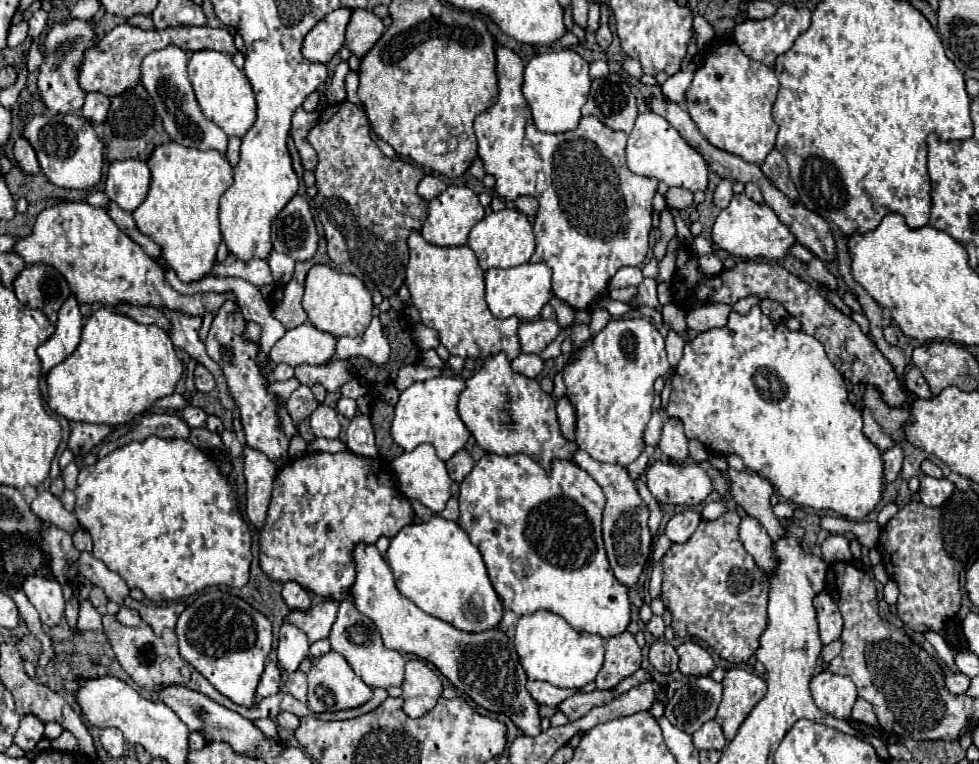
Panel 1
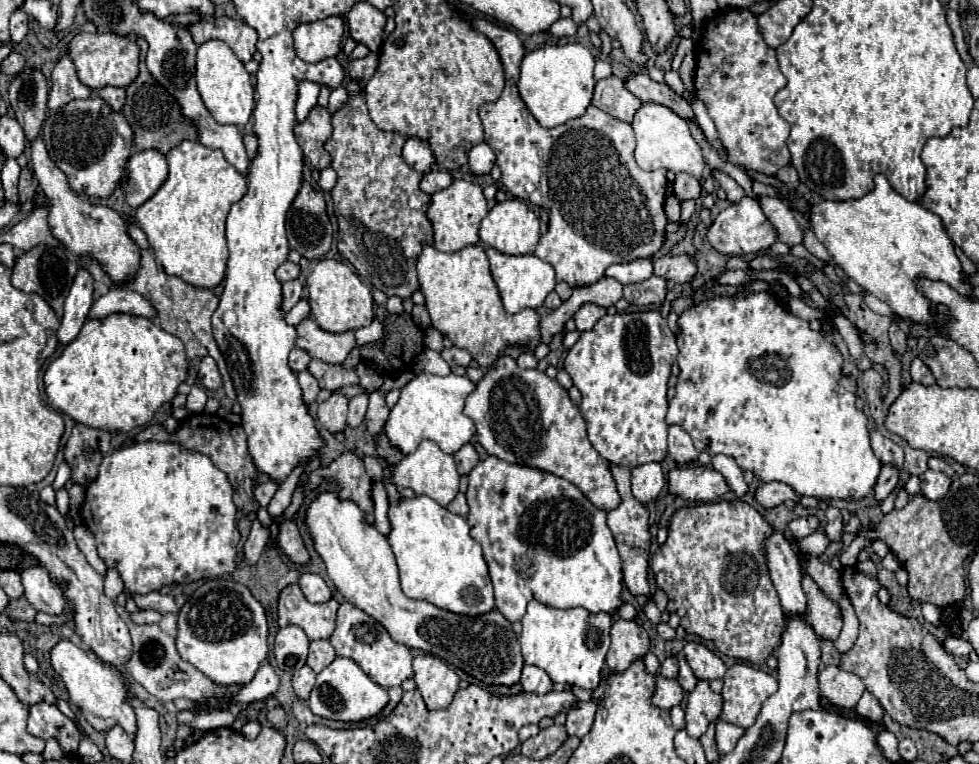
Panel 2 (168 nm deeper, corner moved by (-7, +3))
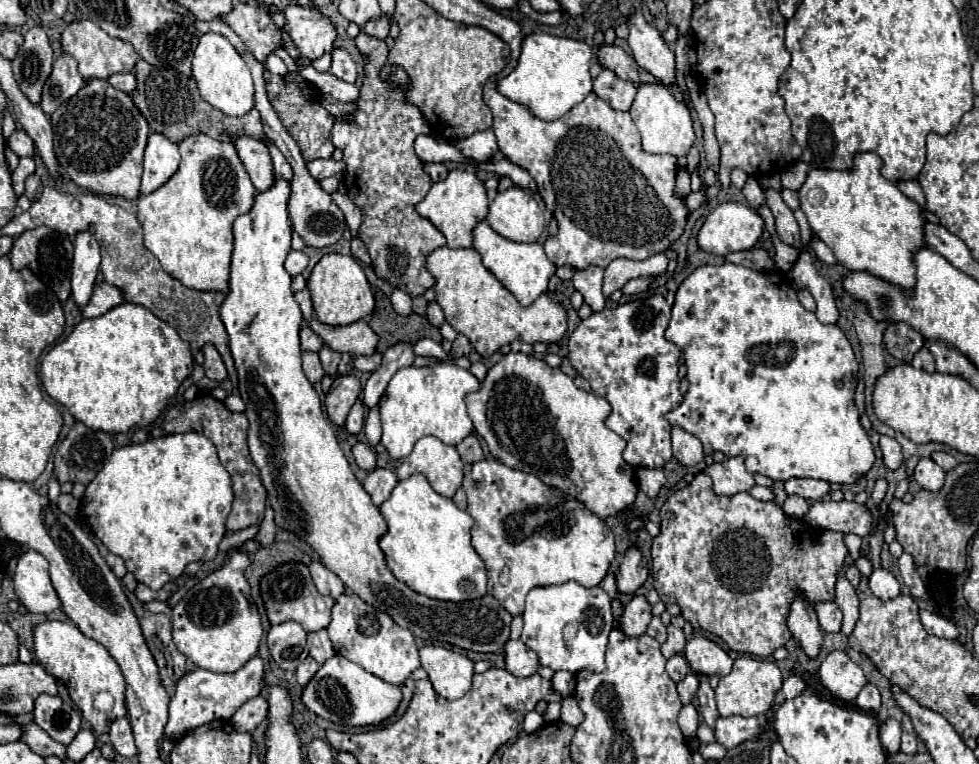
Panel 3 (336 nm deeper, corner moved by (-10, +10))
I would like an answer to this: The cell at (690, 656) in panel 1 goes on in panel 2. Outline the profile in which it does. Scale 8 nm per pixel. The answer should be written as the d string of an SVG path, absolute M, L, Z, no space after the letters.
M688 642L684 646L684 656L698 680L722 678L726 672L726 664L714 652L710 652L706 646L698 642Z

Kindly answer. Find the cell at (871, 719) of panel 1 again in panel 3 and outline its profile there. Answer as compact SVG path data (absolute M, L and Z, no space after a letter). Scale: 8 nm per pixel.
M867 683L867 685L861 689L861 693L857 695L855 703L857 703L857 707L861 707L861 709L865 709L865 711L877 711L879 705L881 705L881 695L879 695L879 691L877 691L875 685Z

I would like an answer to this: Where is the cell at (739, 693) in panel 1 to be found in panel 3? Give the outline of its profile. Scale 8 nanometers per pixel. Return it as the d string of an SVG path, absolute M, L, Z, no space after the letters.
M747 655L737 657L731 673L721 677L719 685L715 689L715 701L717 701L719 715L721 717L729 717L729 715L761 717L761 715L765 715L769 711L769 707L773 705L775 693L781 689L781 683L783 683L783 675L773 661L747 657Z

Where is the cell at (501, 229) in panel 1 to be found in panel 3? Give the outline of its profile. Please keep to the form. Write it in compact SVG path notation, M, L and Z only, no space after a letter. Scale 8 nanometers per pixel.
M521 187L499 191L489 203L487 223L503 237L519 243L537 241L545 229L543 211Z

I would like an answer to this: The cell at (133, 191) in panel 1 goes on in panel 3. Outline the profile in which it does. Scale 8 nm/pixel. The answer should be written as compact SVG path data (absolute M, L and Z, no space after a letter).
M151 133L143 161L145 171L143 171L141 195L149 195L163 183L167 183L179 169L179 159L181 155L173 141L169 141L163 133Z

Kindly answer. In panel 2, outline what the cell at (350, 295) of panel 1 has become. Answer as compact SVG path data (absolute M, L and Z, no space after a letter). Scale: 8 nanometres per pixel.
M320 260L308 276L308 302L320 328L328 332L346 332L370 326L374 320L374 298L368 286L358 278L350 264L338 260Z

